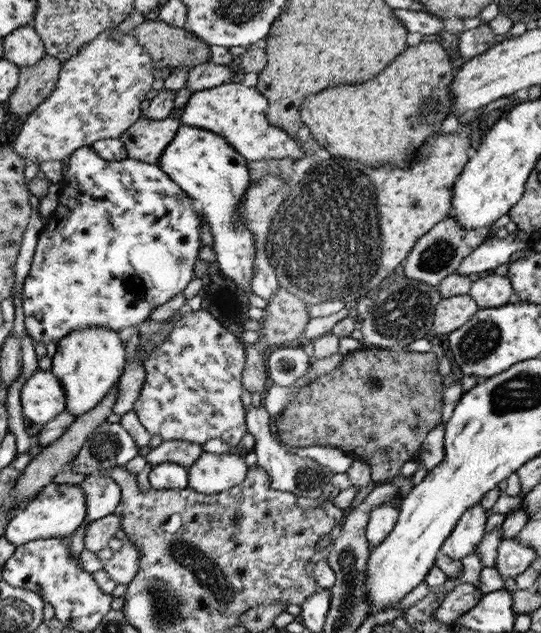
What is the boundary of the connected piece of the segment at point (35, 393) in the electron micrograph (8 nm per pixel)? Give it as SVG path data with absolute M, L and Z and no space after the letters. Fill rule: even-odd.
M37 368L23 384L20 393L23 417L33 423L45 424L57 417L69 405L66 388L52 370Z

